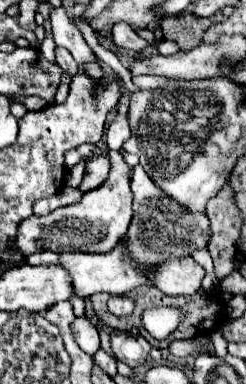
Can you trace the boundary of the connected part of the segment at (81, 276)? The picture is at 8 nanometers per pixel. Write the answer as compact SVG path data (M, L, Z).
M138 164L132 170L132 194L134 194L134 216L126 238L130 240L128 248L114 246L114 250L104 254L86 254L86 252L64 252L60 254L60 264L70 272L74 280L74 292L80 298L88 298L96 292L106 292L112 296L122 296L134 288L150 284L148 274L154 264L162 264L166 256L190 256L194 250L202 250L210 240L210 222L208 216L194 216L194 212L182 212L170 196L162 196L162 190L146 176L144 168Z

